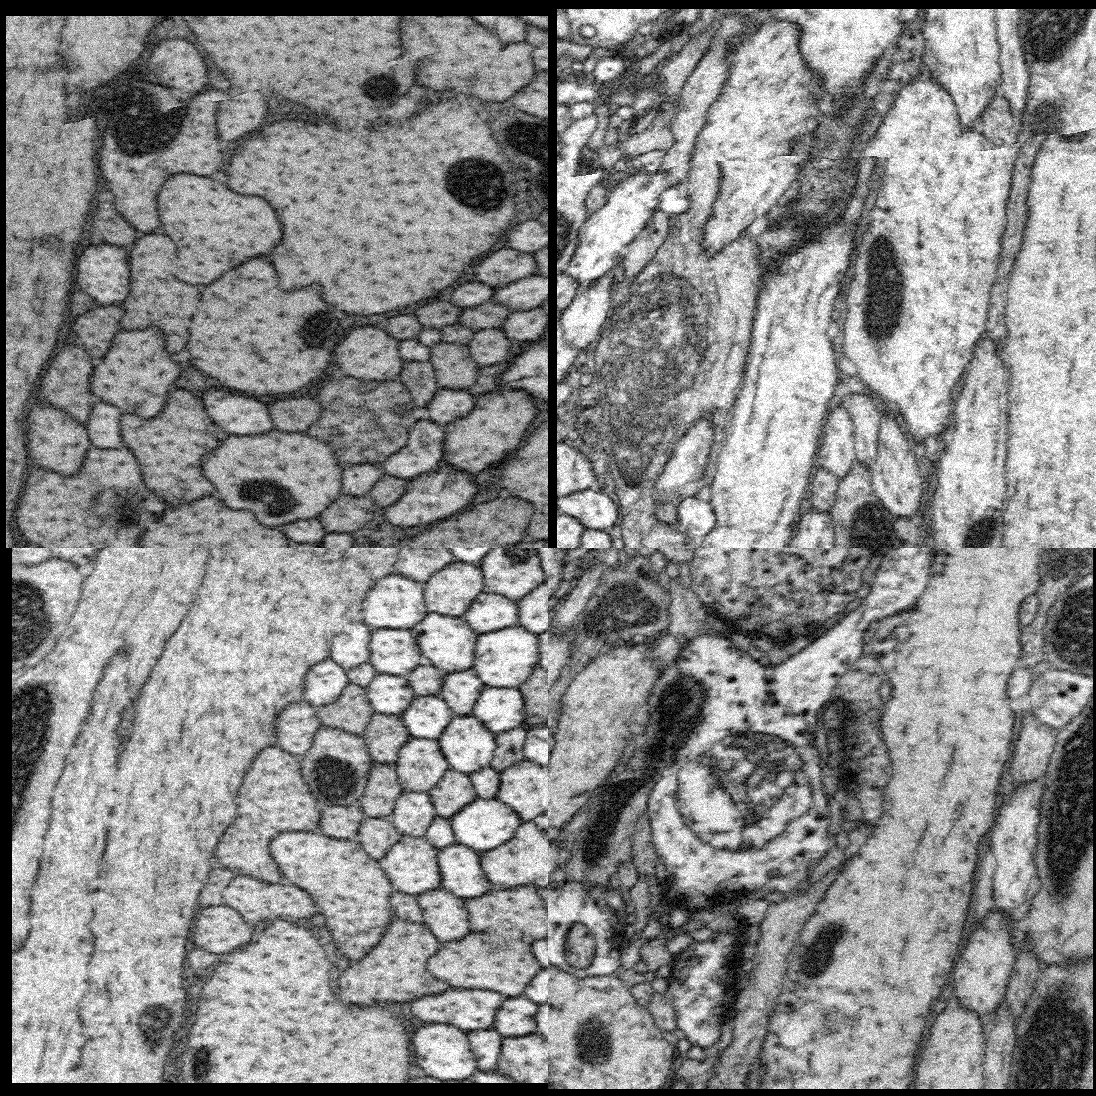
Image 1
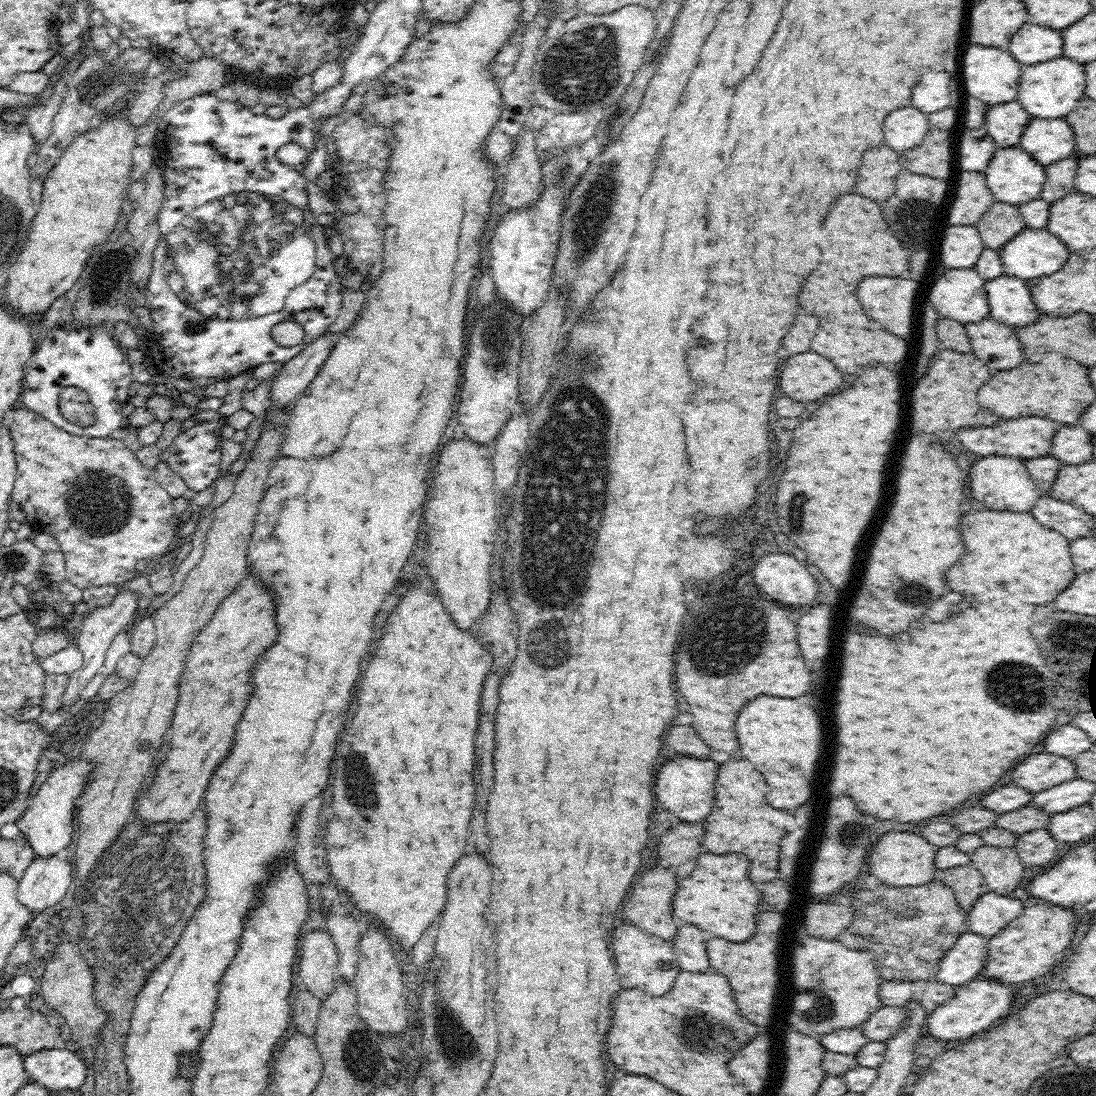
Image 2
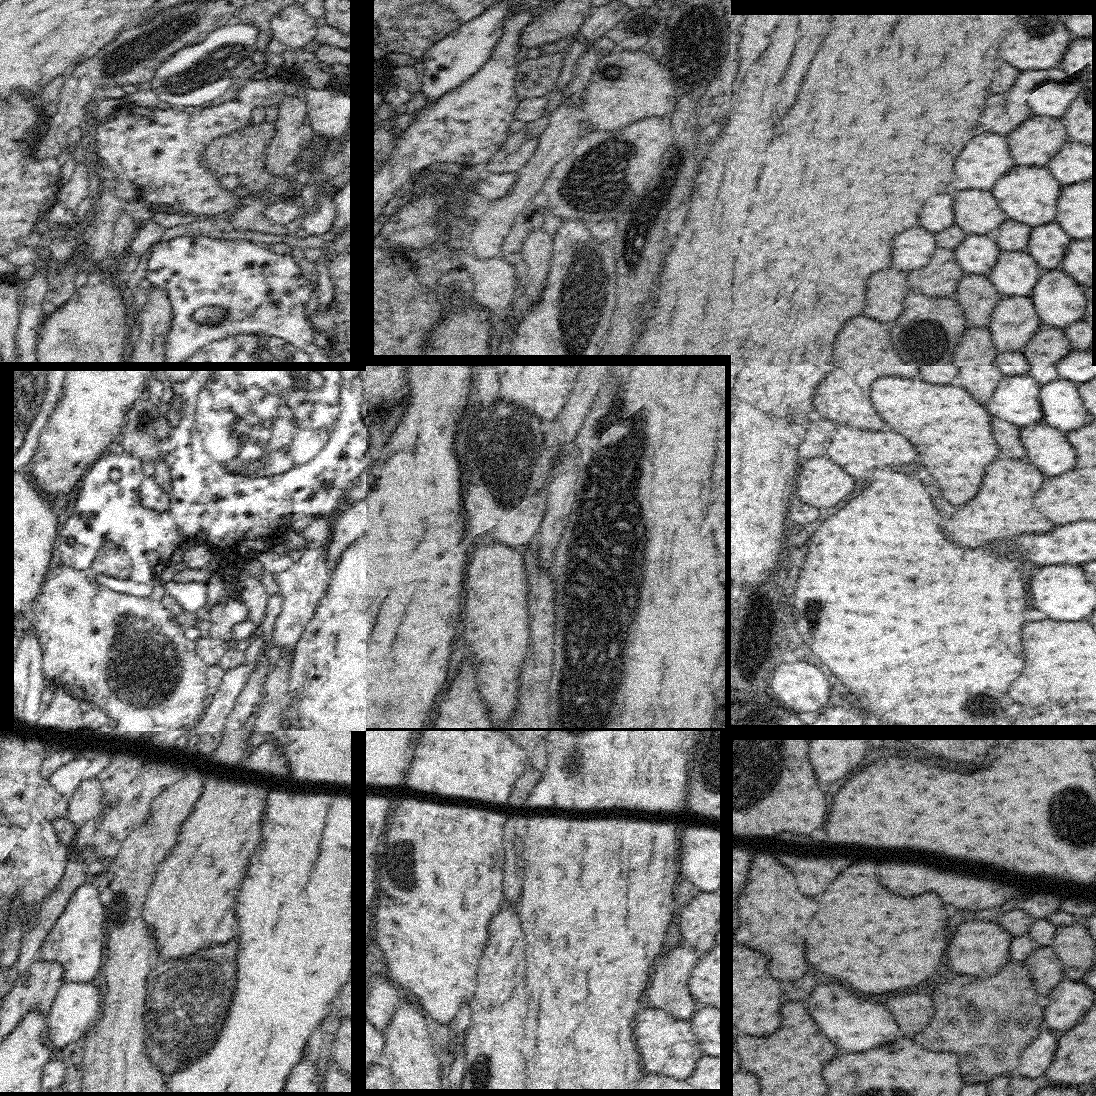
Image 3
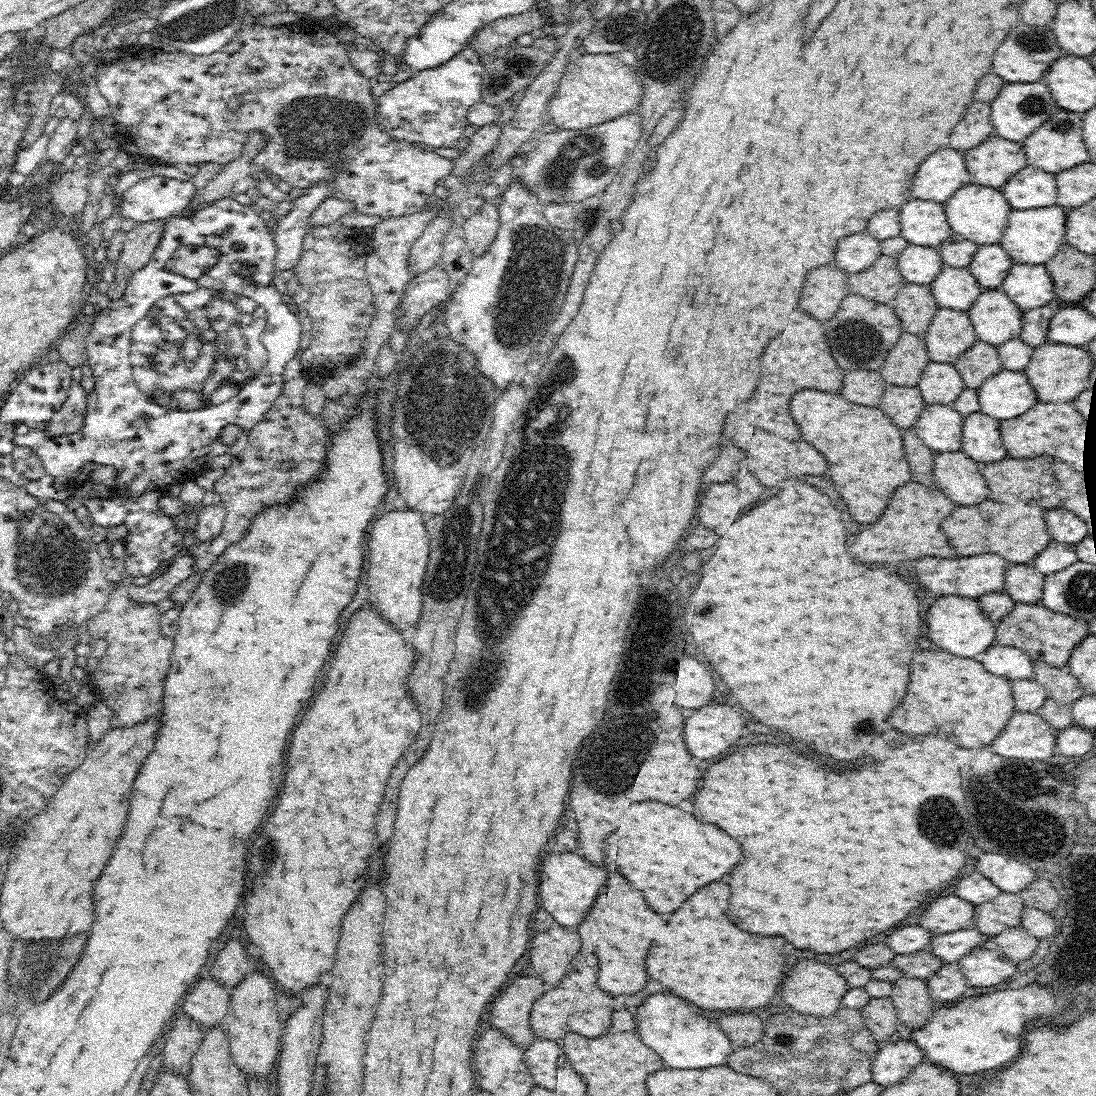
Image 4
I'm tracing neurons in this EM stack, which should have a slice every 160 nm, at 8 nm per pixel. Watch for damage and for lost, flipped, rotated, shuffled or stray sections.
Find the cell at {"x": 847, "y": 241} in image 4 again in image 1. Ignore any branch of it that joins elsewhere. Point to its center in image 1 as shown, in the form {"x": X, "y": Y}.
{"x": 323, "y": 686}

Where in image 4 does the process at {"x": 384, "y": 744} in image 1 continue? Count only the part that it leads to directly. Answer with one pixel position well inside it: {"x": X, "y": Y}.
{"x": 915, "y": 304}

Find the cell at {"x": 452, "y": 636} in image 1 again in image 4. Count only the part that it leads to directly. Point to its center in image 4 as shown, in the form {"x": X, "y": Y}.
{"x": 978, "y": 212}

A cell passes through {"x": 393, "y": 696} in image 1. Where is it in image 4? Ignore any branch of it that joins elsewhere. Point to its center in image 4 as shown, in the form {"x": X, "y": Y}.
{"x": 919, "y": 264}

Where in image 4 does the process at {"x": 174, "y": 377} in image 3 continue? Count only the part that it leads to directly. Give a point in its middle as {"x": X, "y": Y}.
{"x": 141, "y": 241}

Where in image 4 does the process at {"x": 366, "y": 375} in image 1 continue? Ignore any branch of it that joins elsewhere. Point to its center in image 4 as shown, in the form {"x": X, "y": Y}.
{"x": 818, "y": 991}

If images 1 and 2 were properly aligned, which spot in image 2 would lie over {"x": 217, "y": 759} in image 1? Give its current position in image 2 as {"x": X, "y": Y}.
{"x": 803, "y": 206}

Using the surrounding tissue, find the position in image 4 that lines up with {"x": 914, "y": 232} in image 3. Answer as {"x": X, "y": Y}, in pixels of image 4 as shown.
{"x": 868, "y": 236}

